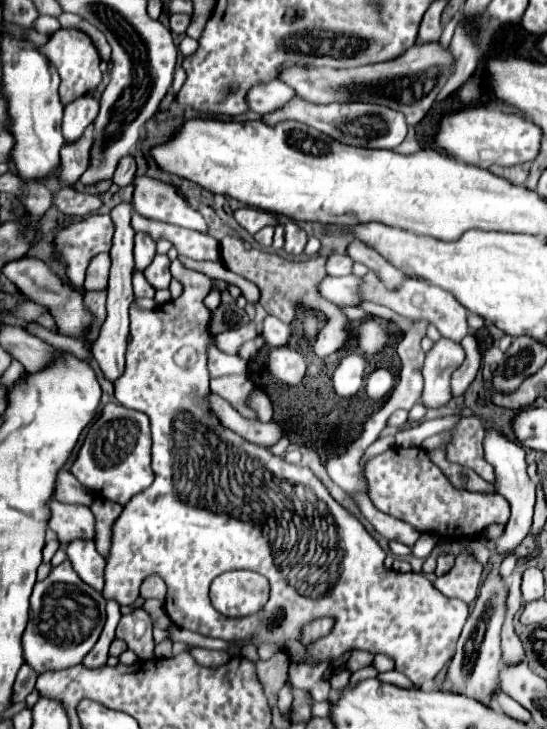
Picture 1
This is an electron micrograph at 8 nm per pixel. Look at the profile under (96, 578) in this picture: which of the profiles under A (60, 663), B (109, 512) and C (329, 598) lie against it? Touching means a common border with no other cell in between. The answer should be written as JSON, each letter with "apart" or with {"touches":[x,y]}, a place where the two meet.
{"A":{"touches":[81,578]},"B":{"touches":[97,550]},"C":{"touches":[103,575]}}

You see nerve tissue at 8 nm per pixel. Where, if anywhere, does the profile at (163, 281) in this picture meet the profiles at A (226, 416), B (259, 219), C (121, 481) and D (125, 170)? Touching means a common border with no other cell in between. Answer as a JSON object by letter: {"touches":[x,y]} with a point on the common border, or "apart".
{"A":"apart","B":"apart","C":"apart","D":"apart"}

